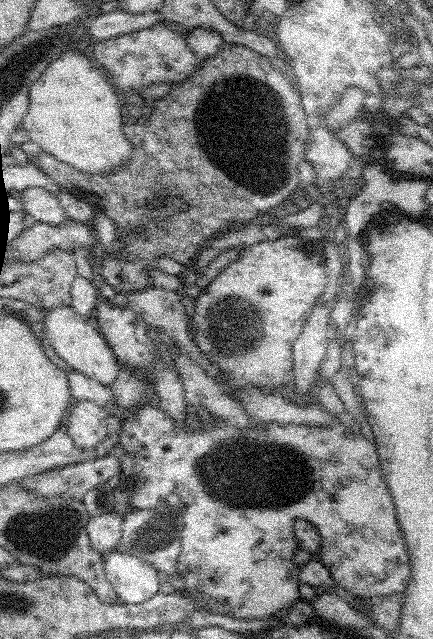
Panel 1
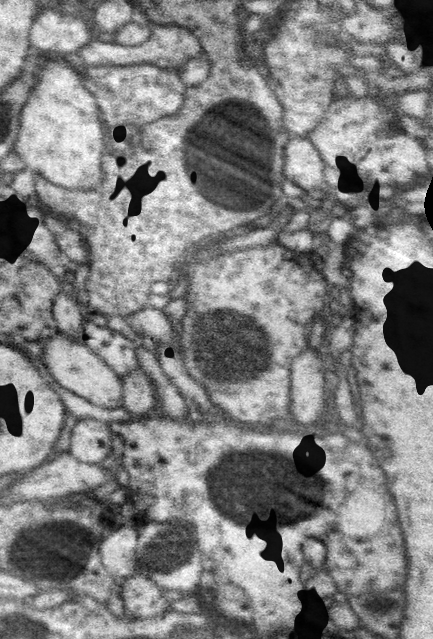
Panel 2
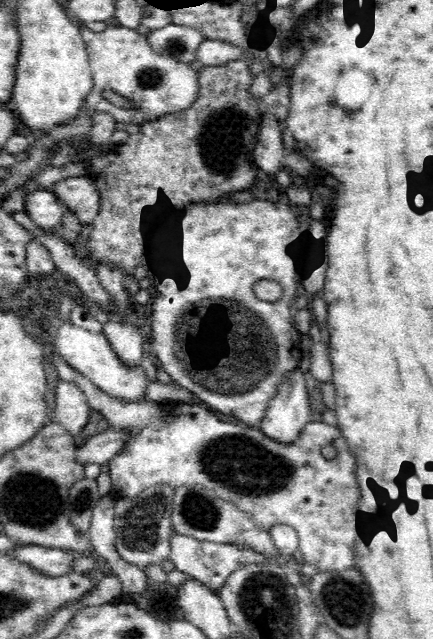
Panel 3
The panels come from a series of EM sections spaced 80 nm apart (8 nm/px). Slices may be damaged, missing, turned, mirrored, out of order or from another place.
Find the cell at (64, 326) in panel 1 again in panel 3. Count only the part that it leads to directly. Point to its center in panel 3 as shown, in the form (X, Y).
(91, 354)

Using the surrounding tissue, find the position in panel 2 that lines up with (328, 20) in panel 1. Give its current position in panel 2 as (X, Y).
(318, 28)

